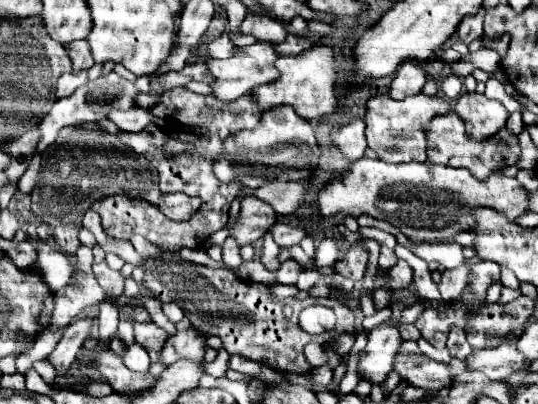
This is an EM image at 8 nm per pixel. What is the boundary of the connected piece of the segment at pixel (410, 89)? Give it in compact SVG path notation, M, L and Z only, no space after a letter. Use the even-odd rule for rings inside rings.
M404 61L390 85L388 95L392 99L404 99L410 95L418 95L424 83L426 83L426 73L422 65L416 61Z

